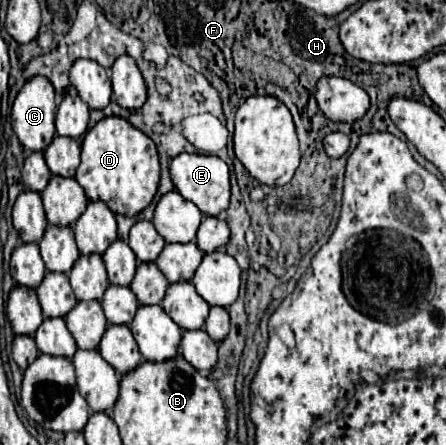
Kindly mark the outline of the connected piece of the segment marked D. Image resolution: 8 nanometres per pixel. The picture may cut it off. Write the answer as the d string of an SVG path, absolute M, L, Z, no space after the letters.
M109 115L97 121L83 139L81 165L77 167L75 179L85 189L89 201L105 201L113 213L137 215L155 197L159 185L159 153L141 129L131 125L127 119Z

